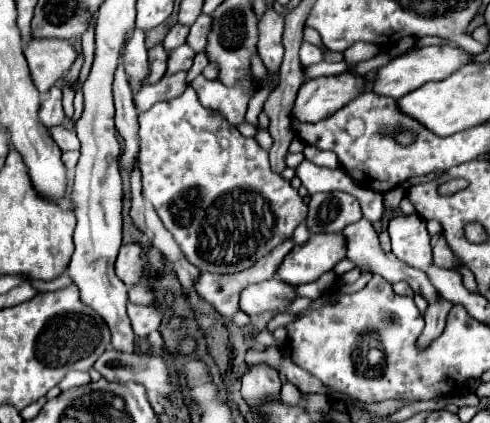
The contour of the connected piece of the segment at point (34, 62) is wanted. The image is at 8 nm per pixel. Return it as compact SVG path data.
M39 38L25 46L25 56L37 90L45 94L65 72L69 72L79 52L69 44L69 40Z

